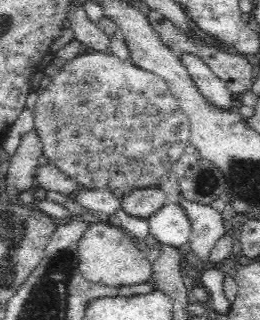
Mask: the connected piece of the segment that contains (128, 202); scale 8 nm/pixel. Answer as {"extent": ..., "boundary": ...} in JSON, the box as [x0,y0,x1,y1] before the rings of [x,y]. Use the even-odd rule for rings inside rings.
{"extent":[121,186,165,218],"boundary":[[[159,186],[135,189],[132,192],[126,190],[126,193],[121,198],[121,207],[125,211],[131,215],[131,217],[143,217],[149,218],[154,213],[157,213],[161,207],[165,205],[165,192],[160,190]]]}

